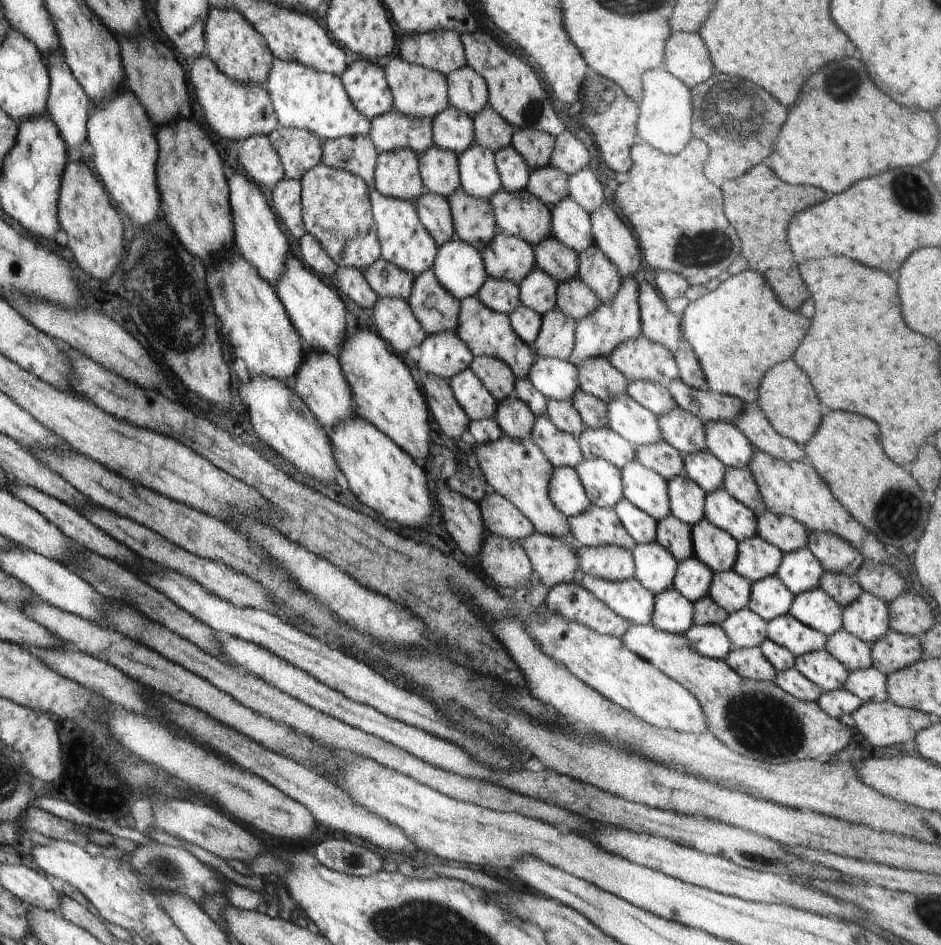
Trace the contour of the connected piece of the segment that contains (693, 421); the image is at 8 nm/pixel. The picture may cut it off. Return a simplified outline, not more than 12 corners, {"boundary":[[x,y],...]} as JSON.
{"boundary":[[676,403],[657,416],[681,455],[705,449],[705,425]]}

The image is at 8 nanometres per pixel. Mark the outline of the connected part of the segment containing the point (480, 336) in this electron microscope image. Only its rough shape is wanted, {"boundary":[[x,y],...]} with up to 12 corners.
{"boundary":[[477,295],[461,300],[456,333],[474,357],[491,356],[527,377],[533,346],[509,315]]}

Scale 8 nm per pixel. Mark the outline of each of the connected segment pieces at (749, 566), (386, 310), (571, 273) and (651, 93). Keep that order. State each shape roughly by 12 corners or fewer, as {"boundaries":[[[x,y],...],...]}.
{"boundaries":[[[756,534],[738,543],[733,569],[755,583],[776,575],[783,552]],[[380,297],[378,334],[398,355],[428,335],[405,300]],[[556,237],[534,246],[535,266],[561,283],[578,256]],[[641,76],[638,142],[680,154],[693,137],[691,89]]]}

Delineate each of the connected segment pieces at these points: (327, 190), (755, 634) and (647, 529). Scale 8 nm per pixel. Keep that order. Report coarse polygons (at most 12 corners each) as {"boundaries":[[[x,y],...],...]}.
{"boundaries":[[[320,161],[300,182],[305,229],[338,267],[381,246],[364,179]],[[747,606],[721,627],[736,649],[758,647],[768,623]],[[622,497],[613,509],[636,543],[657,540],[657,520]]]}

